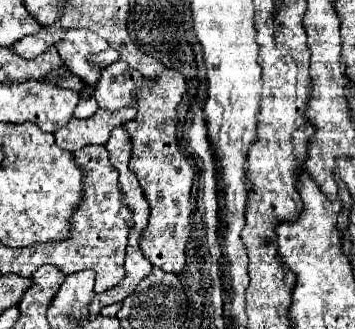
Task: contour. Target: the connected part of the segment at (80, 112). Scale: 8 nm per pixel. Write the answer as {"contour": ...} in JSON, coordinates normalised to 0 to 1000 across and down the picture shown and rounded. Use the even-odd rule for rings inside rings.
{"contour":[[[256,295],[256,301],[245,301],[245,307],[223,307],[223,319],[211,325],[211,356],[223,356],[223,362],[245,362],[256,343],[268,343],[268,331],[279,331],[273,325],[273,307]]]}

